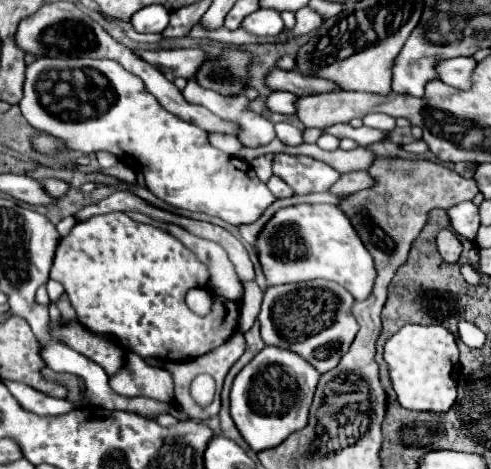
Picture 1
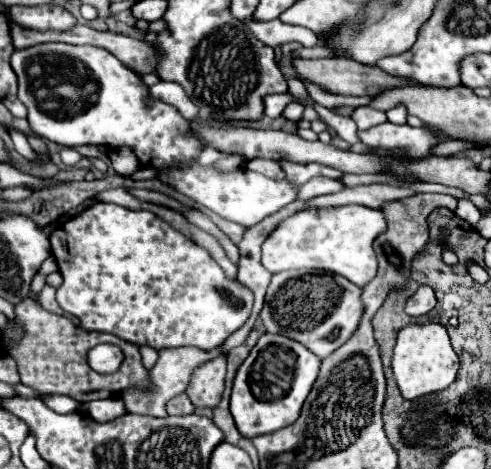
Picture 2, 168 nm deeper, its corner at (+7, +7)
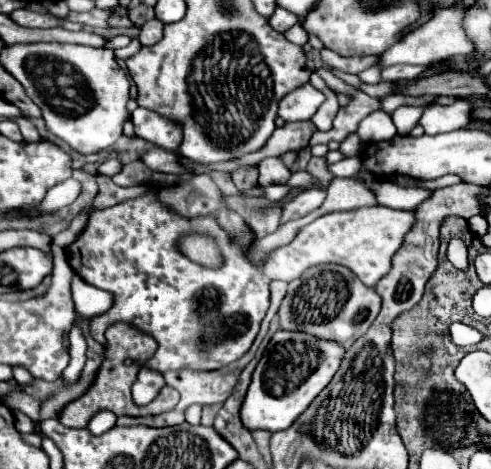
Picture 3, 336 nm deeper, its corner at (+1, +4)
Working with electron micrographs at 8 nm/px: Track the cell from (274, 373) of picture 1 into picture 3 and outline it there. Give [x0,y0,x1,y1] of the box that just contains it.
[240,330,346,432]

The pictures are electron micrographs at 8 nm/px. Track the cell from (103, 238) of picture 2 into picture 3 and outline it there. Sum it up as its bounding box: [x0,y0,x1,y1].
[64,182,416,374]

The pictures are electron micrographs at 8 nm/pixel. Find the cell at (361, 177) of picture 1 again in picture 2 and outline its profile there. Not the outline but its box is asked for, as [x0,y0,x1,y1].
[298,177,344,199]

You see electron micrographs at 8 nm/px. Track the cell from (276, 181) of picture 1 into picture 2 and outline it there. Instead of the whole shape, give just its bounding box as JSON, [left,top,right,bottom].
[246,159,284,181]

